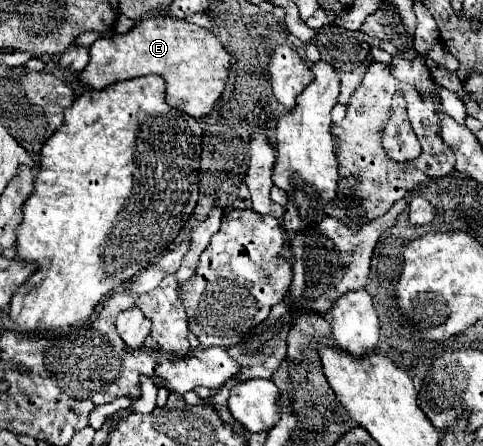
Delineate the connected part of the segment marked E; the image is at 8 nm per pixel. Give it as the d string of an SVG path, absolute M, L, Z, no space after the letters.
M146 18L126 34L102 36L90 46L90 62L80 74L86 92L98 92L114 82L158 74L166 82L166 104L188 116L204 116L222 96L228 80L230 54L206 28L178 18Z

